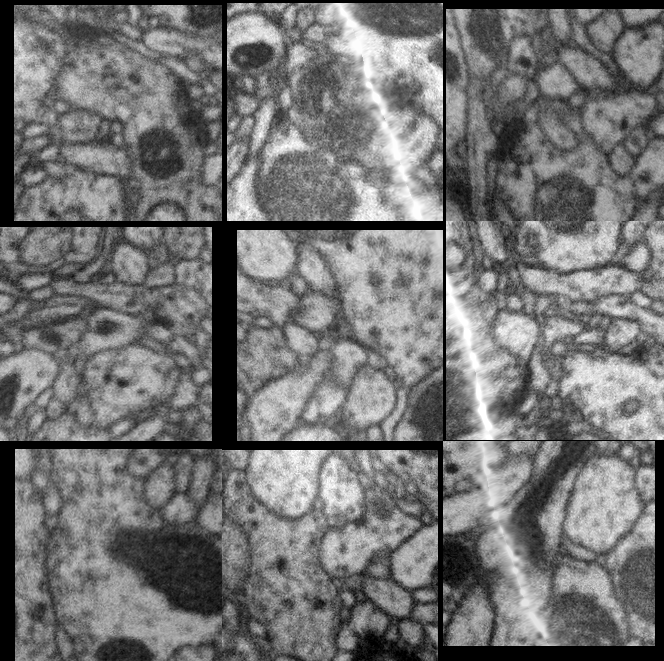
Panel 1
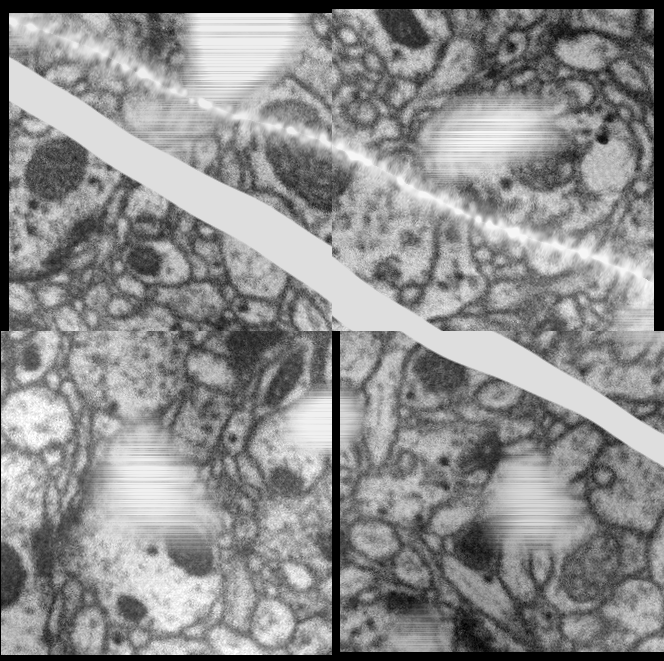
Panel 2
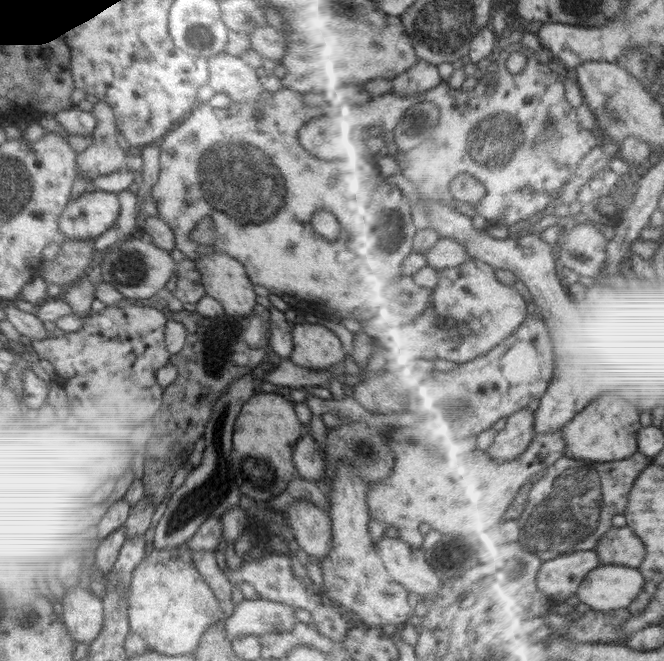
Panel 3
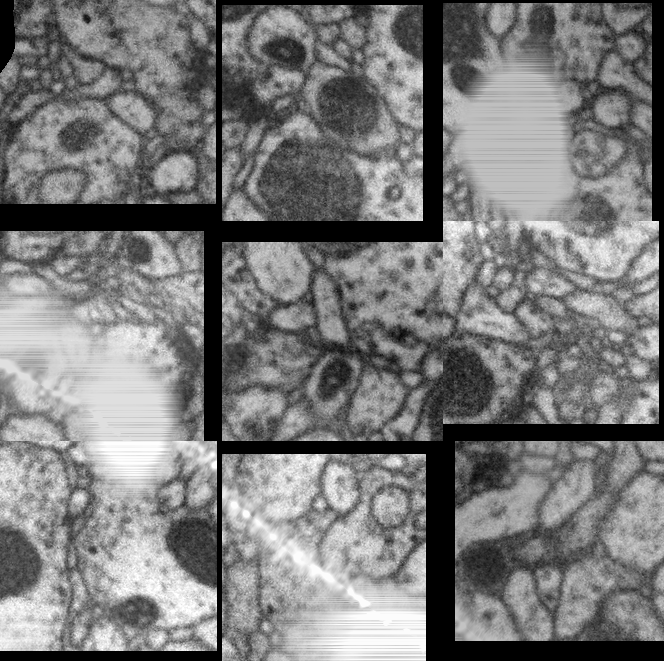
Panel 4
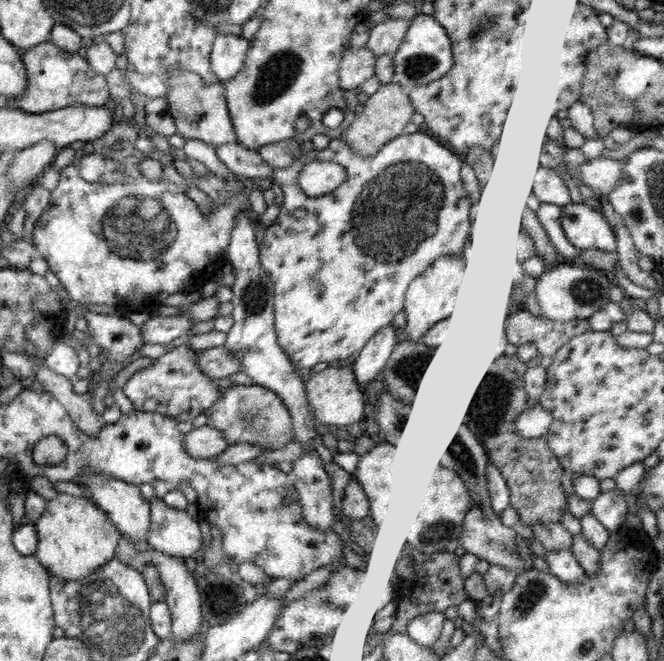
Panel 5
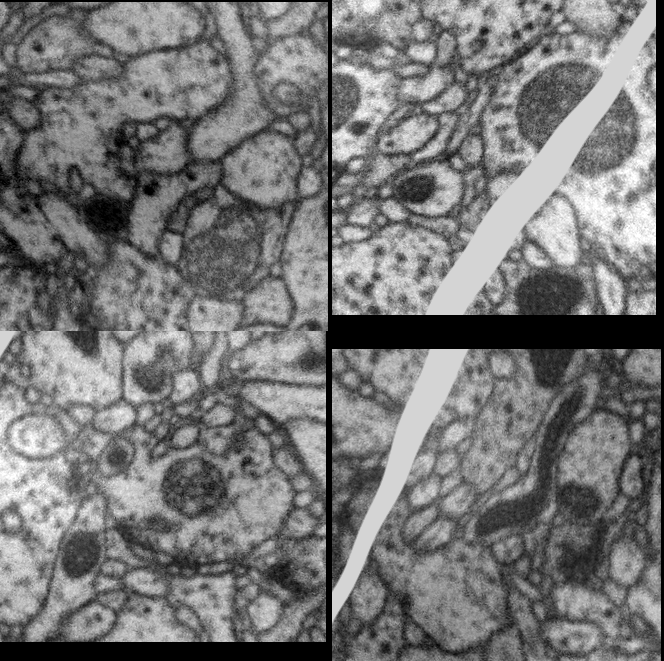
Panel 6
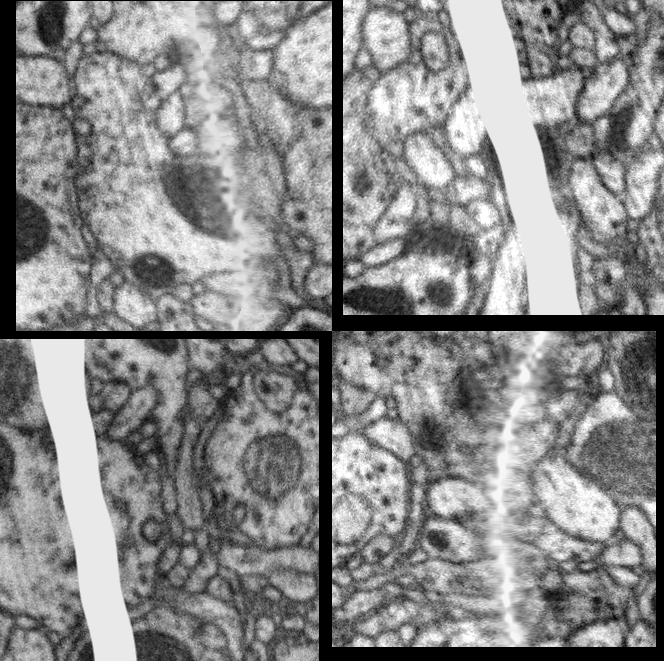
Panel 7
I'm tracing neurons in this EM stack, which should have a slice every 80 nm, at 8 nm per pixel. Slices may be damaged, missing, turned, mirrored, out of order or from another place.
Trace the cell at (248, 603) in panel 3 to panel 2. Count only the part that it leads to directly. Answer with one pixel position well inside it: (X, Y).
(349, 581)

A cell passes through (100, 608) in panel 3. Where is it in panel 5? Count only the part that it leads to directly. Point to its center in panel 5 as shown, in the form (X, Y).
(629, 656)

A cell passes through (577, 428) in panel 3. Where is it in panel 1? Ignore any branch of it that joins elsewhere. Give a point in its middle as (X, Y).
(604, 502)

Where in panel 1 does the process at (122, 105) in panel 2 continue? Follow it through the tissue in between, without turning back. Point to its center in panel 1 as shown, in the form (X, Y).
(101, 158)

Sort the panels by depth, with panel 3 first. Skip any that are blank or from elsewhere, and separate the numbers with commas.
3, 6, 5, 2, 4, 7, 1

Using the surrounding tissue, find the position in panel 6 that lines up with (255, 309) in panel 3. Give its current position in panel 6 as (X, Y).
(586, 271)

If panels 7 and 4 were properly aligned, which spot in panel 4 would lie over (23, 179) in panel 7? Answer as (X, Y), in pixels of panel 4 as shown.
(15, 514)

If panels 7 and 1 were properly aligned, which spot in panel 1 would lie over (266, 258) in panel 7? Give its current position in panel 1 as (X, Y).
(233, 647)

